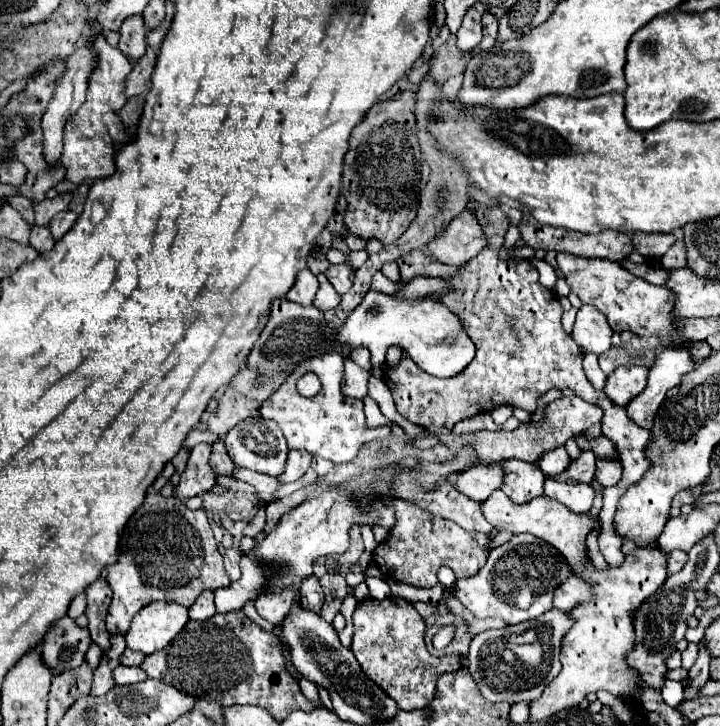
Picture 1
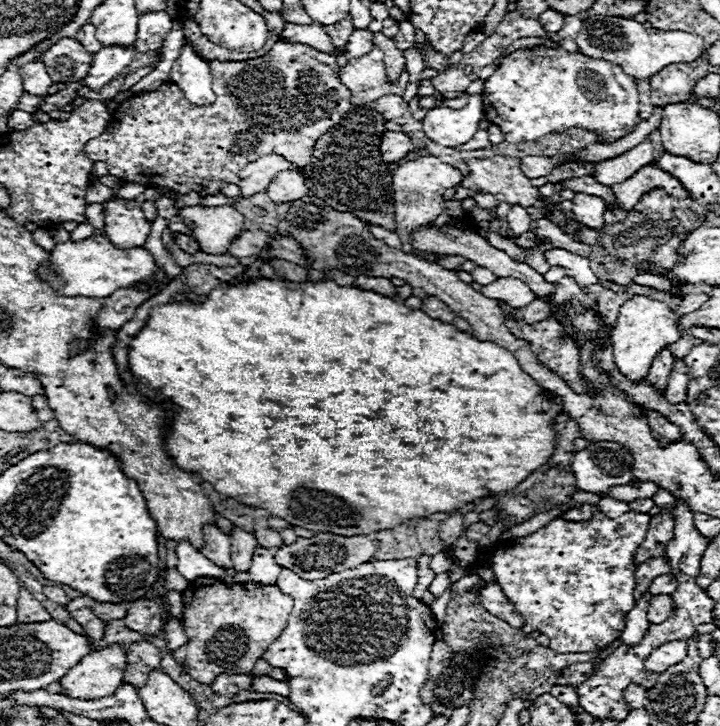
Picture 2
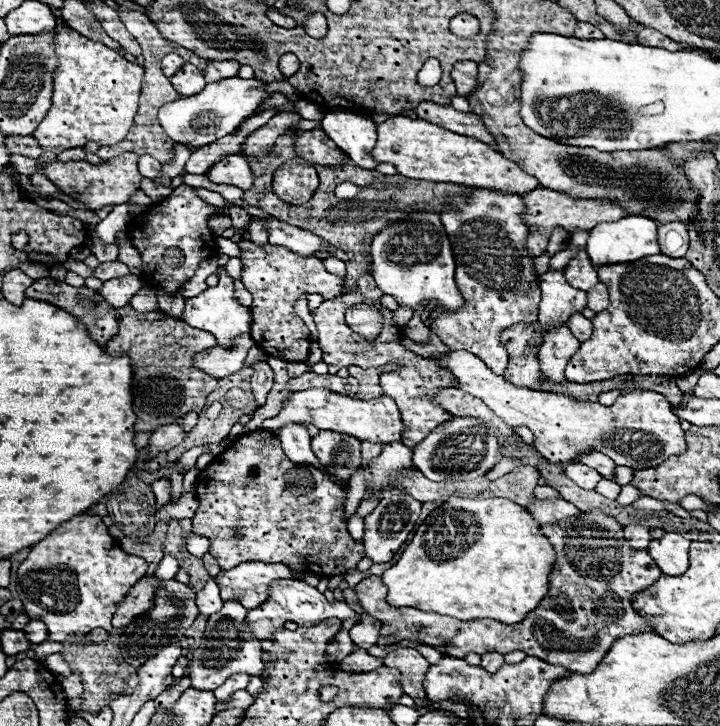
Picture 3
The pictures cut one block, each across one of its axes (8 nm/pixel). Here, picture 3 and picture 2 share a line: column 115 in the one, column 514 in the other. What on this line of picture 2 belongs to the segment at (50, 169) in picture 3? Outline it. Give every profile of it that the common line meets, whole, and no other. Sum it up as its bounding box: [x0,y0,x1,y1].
[460,156,554,216]

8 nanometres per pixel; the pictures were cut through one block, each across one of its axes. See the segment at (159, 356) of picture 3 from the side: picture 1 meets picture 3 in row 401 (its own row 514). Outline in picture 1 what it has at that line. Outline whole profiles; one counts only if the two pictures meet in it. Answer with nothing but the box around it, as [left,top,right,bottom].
[106,492,232,634]

